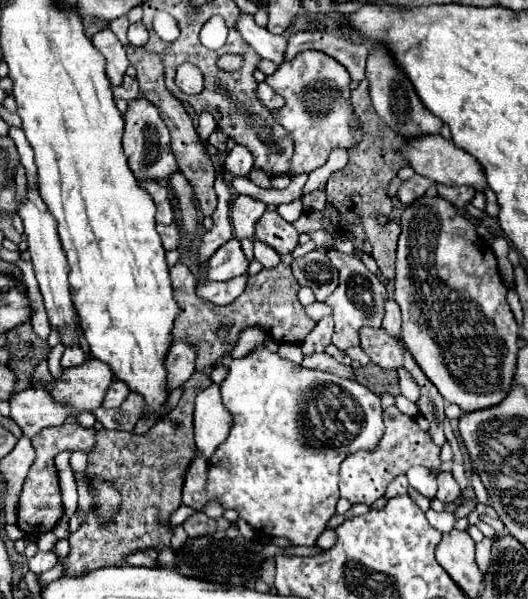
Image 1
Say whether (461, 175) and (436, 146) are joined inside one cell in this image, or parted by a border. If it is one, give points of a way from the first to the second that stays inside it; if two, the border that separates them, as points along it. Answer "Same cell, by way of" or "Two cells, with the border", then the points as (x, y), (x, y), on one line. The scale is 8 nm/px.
Same cell, by way of (468, 171)

